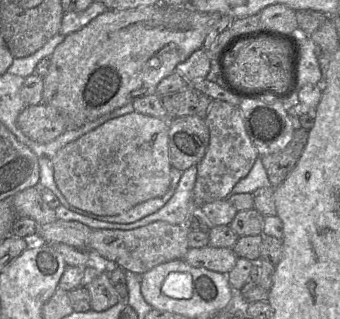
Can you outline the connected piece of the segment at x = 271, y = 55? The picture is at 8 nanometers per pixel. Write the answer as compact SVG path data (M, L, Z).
M258 38L238 44L225 57L227 73L236 86L245 89L275 88L289 91L294 84L297 68L297 49L289 42Z

